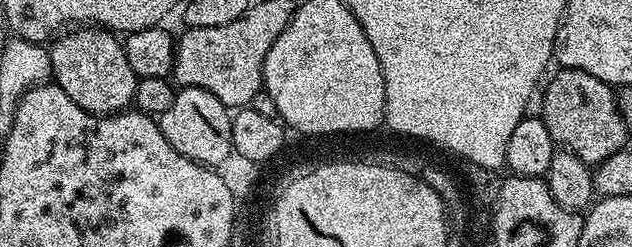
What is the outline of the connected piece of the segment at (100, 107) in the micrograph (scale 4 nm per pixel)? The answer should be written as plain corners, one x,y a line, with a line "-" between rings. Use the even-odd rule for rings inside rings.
84,25
77,31
80,31
77,35
65,34
51,44
54,81
64,90
66,97
74,101
74,105
86,109
91,115
114,115
118,111
131,108
136,98
138,76
134,69
130,69
130,61
126,61
123,42
113,32
95,25

